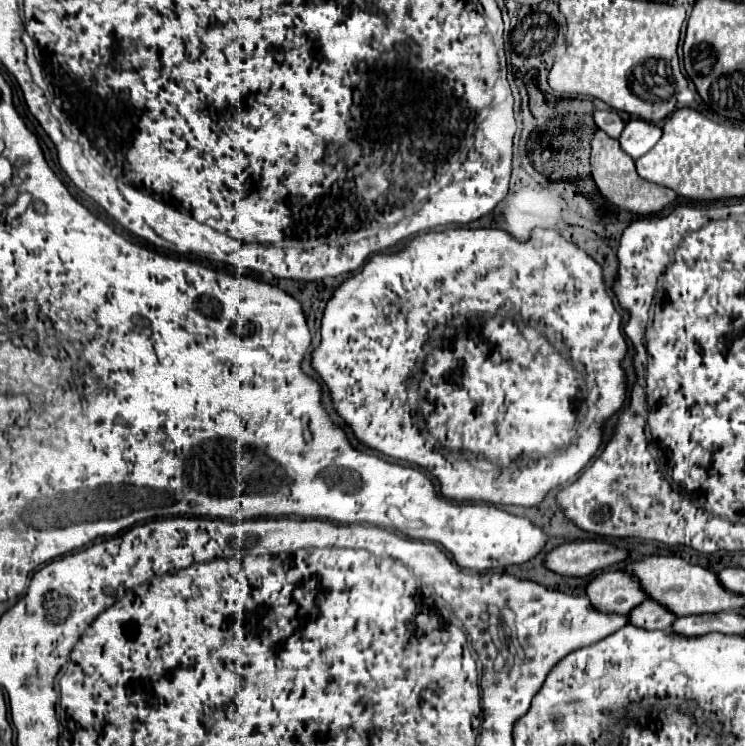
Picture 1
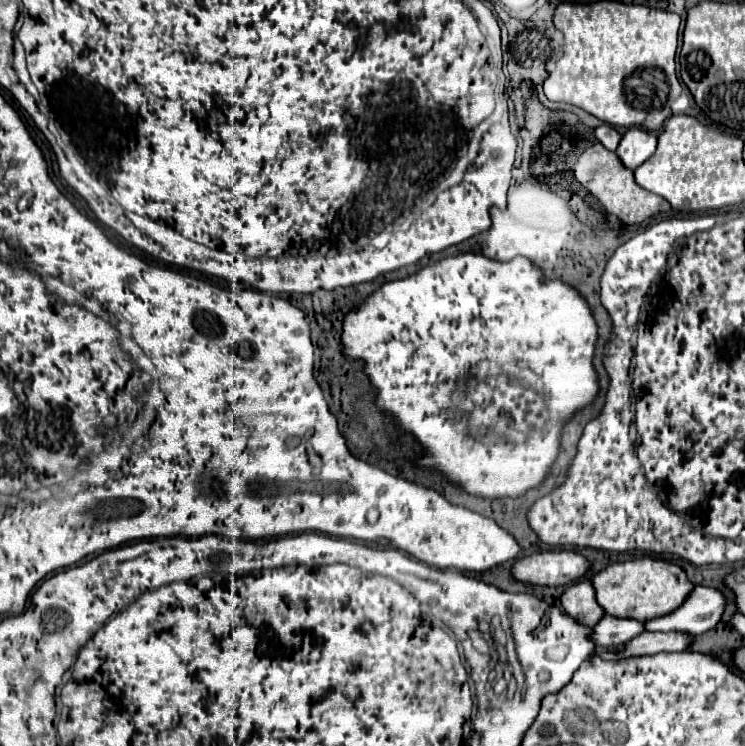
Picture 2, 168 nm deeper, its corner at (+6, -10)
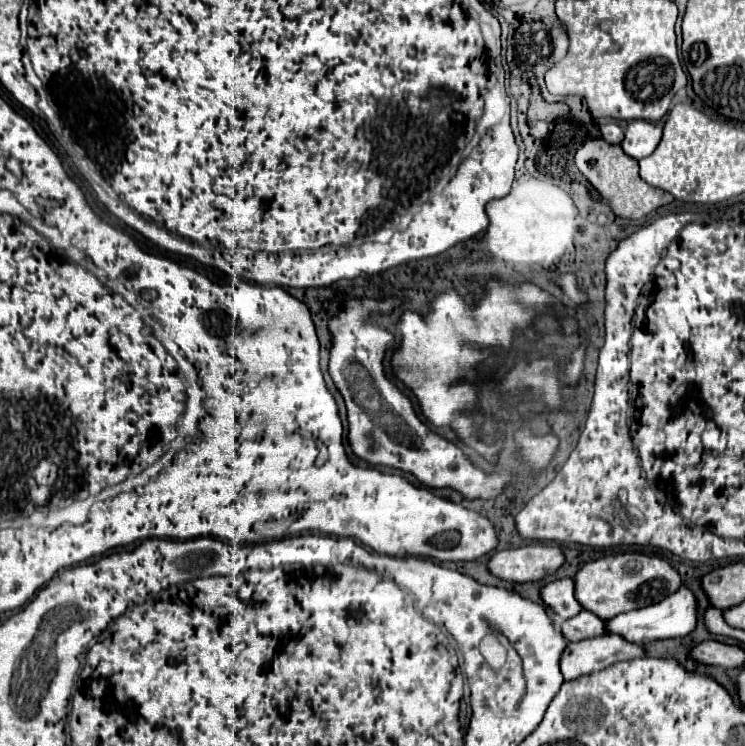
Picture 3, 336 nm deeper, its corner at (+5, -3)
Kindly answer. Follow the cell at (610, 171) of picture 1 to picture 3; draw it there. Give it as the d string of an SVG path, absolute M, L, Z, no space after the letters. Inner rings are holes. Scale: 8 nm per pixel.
M590 139L576 151L576 167L600 191L612 211L624 219L640 219L674 199L670 193L642 181L638 175L638 161L628 157L620 145L610 145L602 139Z

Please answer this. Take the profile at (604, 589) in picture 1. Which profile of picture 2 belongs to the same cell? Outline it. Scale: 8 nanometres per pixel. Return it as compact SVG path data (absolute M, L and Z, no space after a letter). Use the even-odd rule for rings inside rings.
M589 580L577 582L573 586L569 586L563 594L561 594L561 606L563 610L579 624L585 626L595 626L601 616L605 614L603 608L597 604L595 596L593 596L593 586L589 584Z

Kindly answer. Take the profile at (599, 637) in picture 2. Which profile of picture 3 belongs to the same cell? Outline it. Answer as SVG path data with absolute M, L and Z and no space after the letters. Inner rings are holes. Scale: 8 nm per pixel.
M582 611L578 613L578 617L572 617L570 621L562 623L562 633L566 633L566 639L570 641L600 637L606 635L606 621L590 611Z

